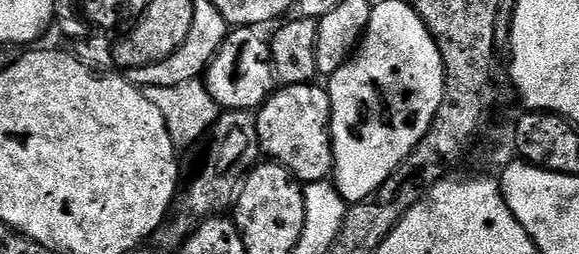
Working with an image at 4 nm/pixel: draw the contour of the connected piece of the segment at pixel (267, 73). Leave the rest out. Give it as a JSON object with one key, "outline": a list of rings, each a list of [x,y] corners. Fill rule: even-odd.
{"outline":[[[234,28],[216,52],[204,75],[204,83],[212,100],[222,110],[257,111],[276,89],[274,65],[270,62],[270,44],[254,28]]]}

